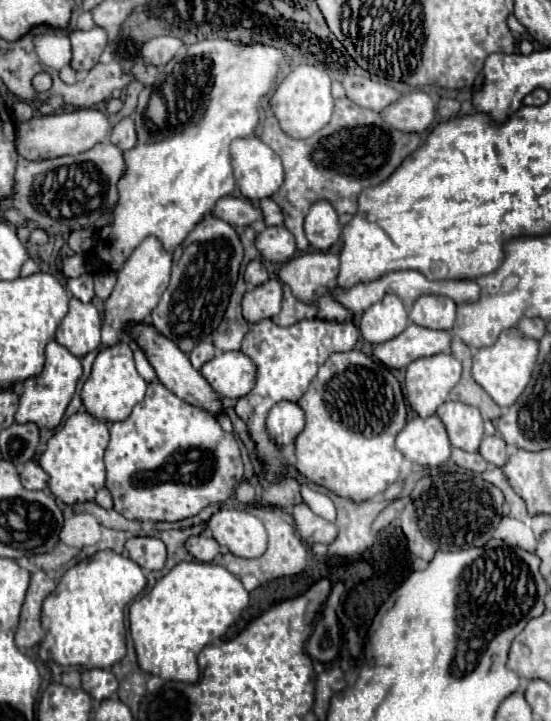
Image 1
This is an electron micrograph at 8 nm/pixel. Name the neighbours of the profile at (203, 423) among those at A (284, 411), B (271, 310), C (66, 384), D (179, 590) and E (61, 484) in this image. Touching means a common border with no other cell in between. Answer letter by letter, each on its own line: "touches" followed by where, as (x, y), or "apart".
A: apart
B: apart
C: apart
D: apart
E: touches (104, 454)

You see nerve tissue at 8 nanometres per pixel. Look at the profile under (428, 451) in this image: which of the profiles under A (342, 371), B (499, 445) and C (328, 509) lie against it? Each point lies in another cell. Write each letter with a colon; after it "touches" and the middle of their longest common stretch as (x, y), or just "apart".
A: touches (397, 434)
B: apart
C: apart

